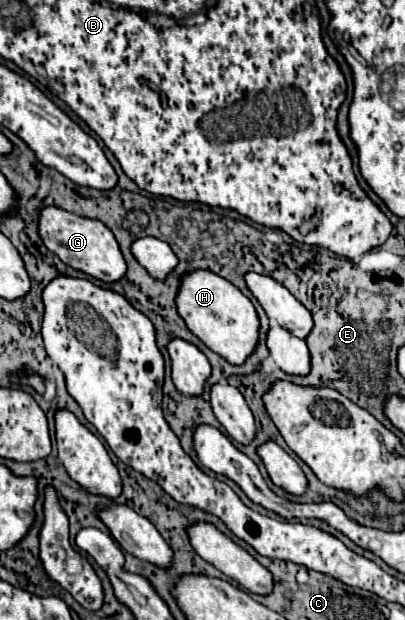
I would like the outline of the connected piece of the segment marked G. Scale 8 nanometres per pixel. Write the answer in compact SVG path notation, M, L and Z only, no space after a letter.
M46 206L38 214L38 234L42 236L46 248L54 252L62 262L66 262L74 270L94 276L96 280L116 282L126 272L126 262L118 248L118 242L114 234L100 220L84 218L58 206Z

